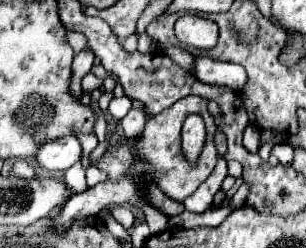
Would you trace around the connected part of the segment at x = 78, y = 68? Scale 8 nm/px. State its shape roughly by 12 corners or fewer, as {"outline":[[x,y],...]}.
{"outline":[[91,49],[77,53],[71,73],[71,95],[83,97],[81,79],[91,71]]}

